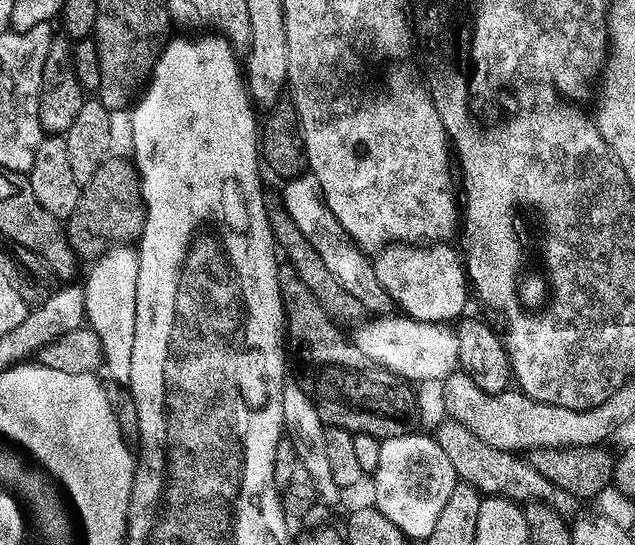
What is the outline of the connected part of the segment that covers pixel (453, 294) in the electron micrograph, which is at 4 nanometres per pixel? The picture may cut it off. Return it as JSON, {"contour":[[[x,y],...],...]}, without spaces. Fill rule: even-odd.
{"contour":[[[396,242],[375,257],[378,282],[395,303],[397,300],[404,307],[401,308],[403,315],[427,324],[444,324],[455,321],[465,311],[463,308],[468,304],[468,294],[470,296],[469,280],[461,253],[448,247],[452,246],[444,242],[432,242],[427,246]]]}

